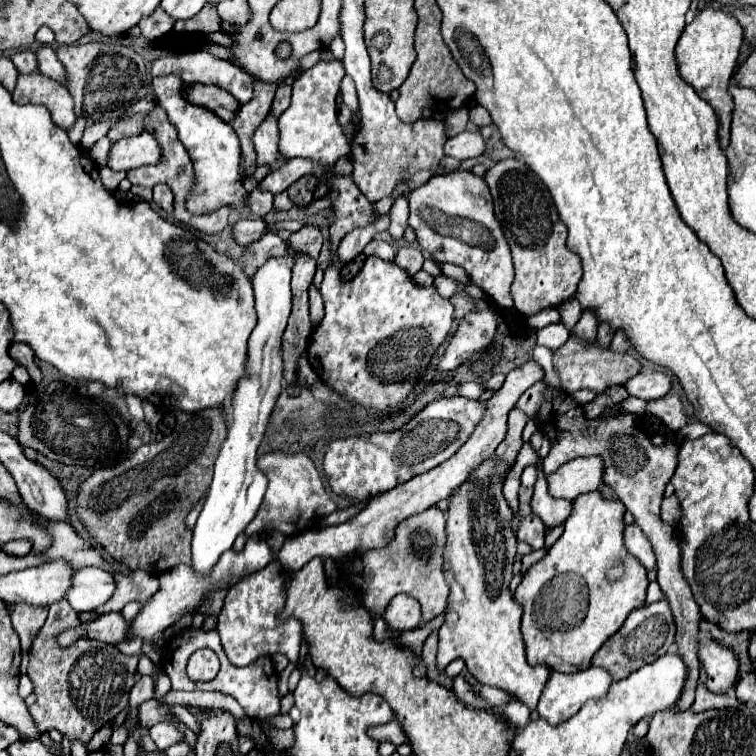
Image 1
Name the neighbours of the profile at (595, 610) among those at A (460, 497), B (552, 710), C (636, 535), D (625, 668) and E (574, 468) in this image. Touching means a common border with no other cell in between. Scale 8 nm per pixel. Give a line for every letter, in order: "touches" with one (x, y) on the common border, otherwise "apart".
A: touches (522, 637)
B: touches (570, 672)
C: touches (629, 552)
D: touches (615, 632)
E: touches (585, 492)

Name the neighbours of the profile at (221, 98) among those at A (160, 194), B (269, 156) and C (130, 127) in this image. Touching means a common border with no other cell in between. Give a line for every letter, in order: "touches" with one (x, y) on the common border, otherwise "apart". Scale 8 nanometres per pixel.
A: apart
B: apart
C: apart

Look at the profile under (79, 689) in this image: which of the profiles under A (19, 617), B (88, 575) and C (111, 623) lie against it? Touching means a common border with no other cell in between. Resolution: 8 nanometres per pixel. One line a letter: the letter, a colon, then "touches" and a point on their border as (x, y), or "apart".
A: touches (45, 620)
B: touches (70, 605)
C: touches (78, 638)

